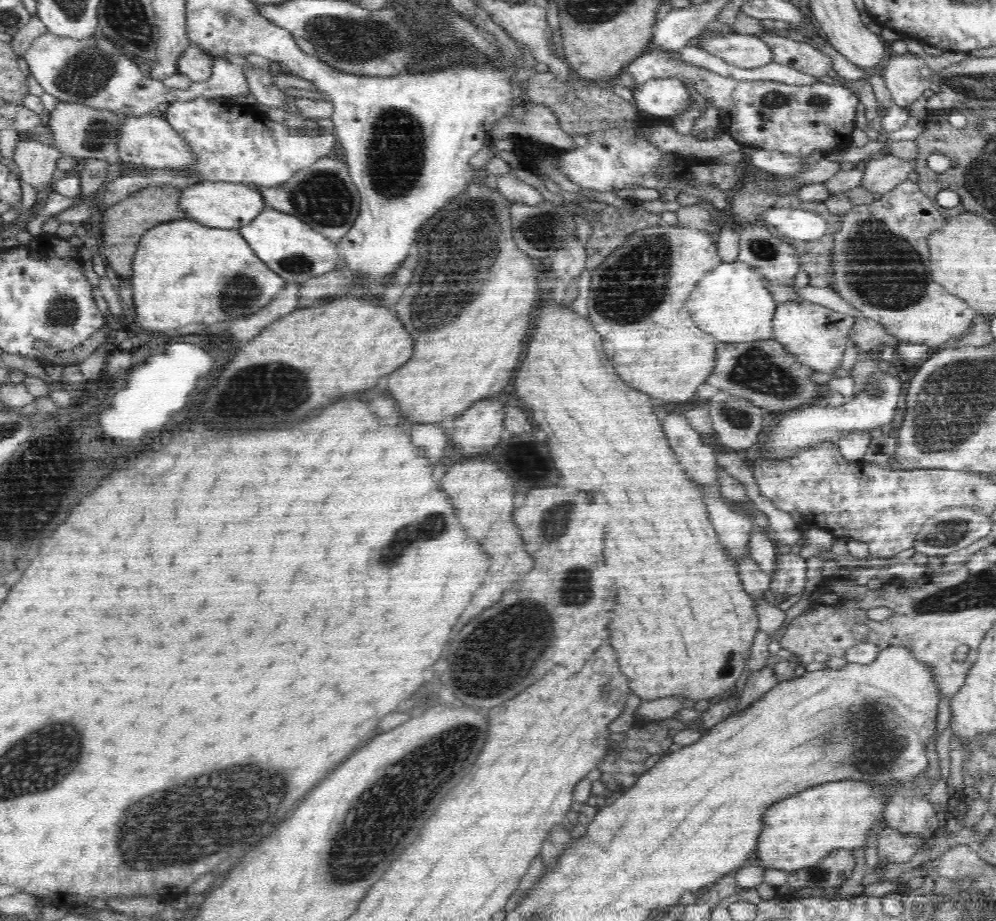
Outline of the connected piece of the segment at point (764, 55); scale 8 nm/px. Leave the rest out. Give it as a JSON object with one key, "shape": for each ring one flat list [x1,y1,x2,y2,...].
{"shape":[[711,28,701,36,699,47,740,68,758,68,774,61,770,47,758,35,735,32,723,35]]}

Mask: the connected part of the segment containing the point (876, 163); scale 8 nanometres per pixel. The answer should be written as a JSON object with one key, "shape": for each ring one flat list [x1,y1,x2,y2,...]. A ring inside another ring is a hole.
{"shape":[[884,153,880,159,866,160,863,176,861,177,861,185,868,192,872,193,878,192,878,194,884,194,890,192,890,190,896,188,896,186,902,184,908,178,909,172,915,171,915,166,915,160,902,160,901,158]]}

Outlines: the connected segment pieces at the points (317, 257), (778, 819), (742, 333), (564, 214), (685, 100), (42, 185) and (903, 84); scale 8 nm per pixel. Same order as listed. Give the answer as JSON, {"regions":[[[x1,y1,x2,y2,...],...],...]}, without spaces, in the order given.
{"regions":[[[272,207,262,209,254,220,241,226,239,231,256,256,260,256,268,264,268,268,288,283,301,285,307,280,335,271,340,266,339,245,335,241,312,230,299,218]],[[839,780,808,787,782,800,767,811,766,819,763,820,763,833,759,837,753,859,756,863,762,862,762,866,766,867,765,870,792,872,806,867,812,868,820,863,820,860,830,856,831,852,839,851,840,848,851,852,856,848,866,848,868,832,876,828,878,822,885,821,883,813,887,810,887,804,891,802,890,796,899,785,908,786,909,783,889,782,888,785,876,785,873,782,866,784,866,782,854,782,854,780]],[[738,260,722,262,712,272,708,272,696,284,685,306,688,306,696,326,720,342,738,344,737,342,768,340,774,336,776,301,772,299,764,278,756,268]],[[513,201,509,206,509,211,512,223,512,236,518,250,530,257,534,257,537,261,550,260,564,241,576,235,575,214,582,215,590,226,599,220,598,212,580,207,576,201,564,201,563,205,559,206,550,203,550,201,540,202,536,206,528,206,527,204]],[[658,78,655,83,644,83,633,97,638,110,654,112,660,118,686,112,695,100,687,85,677,78]],[[20,140,15,147,13,160,18,164,22,182,45,194,52,192,50,182,56,170,56,162,65,154,54,144]],[[894,53,882,68,885,84,898,106,908,106,929,88,932,70,916,54]]]}

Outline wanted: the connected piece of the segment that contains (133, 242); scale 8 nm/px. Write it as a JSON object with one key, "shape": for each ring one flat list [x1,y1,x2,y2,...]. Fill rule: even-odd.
{"shape":[[148,186,128,195,124,200,113,204,102,212,102,248,112,276,130,280,133,272,133,258,141,236,160,223,184,220,185,214,177,206,182,189,173,186]]}

